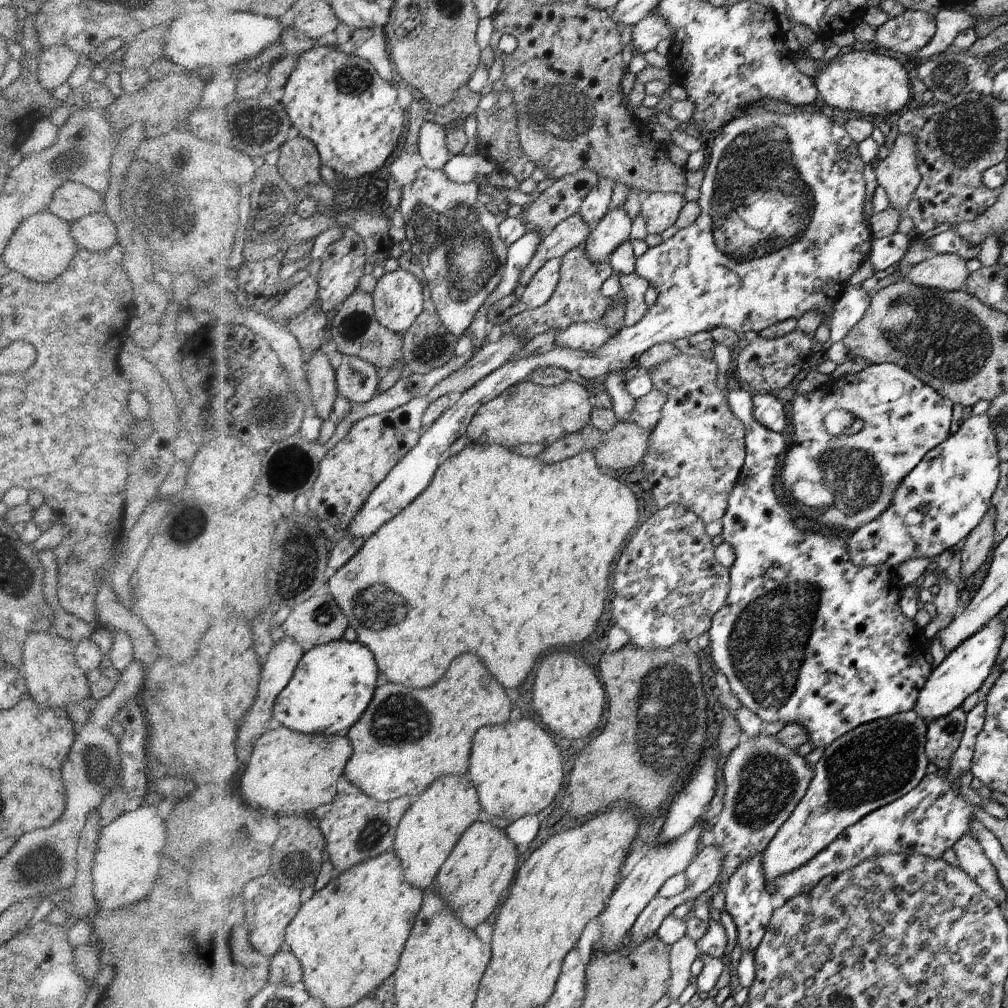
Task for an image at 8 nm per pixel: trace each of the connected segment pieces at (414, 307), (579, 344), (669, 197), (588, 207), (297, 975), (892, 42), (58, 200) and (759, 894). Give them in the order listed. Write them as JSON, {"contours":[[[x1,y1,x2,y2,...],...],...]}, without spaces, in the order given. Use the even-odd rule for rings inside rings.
{"contours":[[[408,269,385,274,373,297,378,320,405,335,425,311,426,279]],[[604,317,591,323,578,323,558,332,555,336,555,344,567,349,581,351,593,351,600,348,614,335,620,334,624,327,613,332,604,326]],[[642,192,639,214,646,223,648,234,661,234,674,225,680,210,686,204,685,195,678,193]],[[599,177,599,183,584,197,578,214,591,229,606,218,614,186,615,181]],[[284,948,271,959,271,984,294,986,302,980,305,980,305,970,294,951]],[[908,9,877,28,874,41,886,50,910,56,934,36,936,23,929,13]],[[66,180,54,191,46,209,59,219,73,223,103,208,103,195,82,183]],[[763,853,747,860,731,876,731,880,724,884,725,907,723,910,730,914,734,921,737,928,737,943,740,944,743,953,754,952,760,944,774,910,771,894,765,890,765,878,761,867,762,855]]]}

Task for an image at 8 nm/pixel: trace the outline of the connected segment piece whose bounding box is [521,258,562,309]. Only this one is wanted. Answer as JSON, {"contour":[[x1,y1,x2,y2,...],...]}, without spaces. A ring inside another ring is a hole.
{"contour":[[555,258,544,263,544,266,534,274,532,280,521,290,521,301,528,309,542,307,554,294,559,284,561,258]]}

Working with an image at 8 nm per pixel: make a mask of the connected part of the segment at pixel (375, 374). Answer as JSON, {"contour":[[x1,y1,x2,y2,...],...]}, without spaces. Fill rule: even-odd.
{"contour":[[345,355,337,370,340,394,353,404,370,402,380,390,380,370,356,355]]}

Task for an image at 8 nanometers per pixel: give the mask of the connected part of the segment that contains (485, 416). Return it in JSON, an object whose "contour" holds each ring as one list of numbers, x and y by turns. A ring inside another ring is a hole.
{"contour":[[526,380,507,388,502,394,480,406,470,419,465,434,469,440,503,447,534,444,534,442,549,445,555,440,563,439,566,435,574,435,578,431,582,431,590,422,590,414,593,414,590,394,579,383,566,380,556,386,543,387]]}

